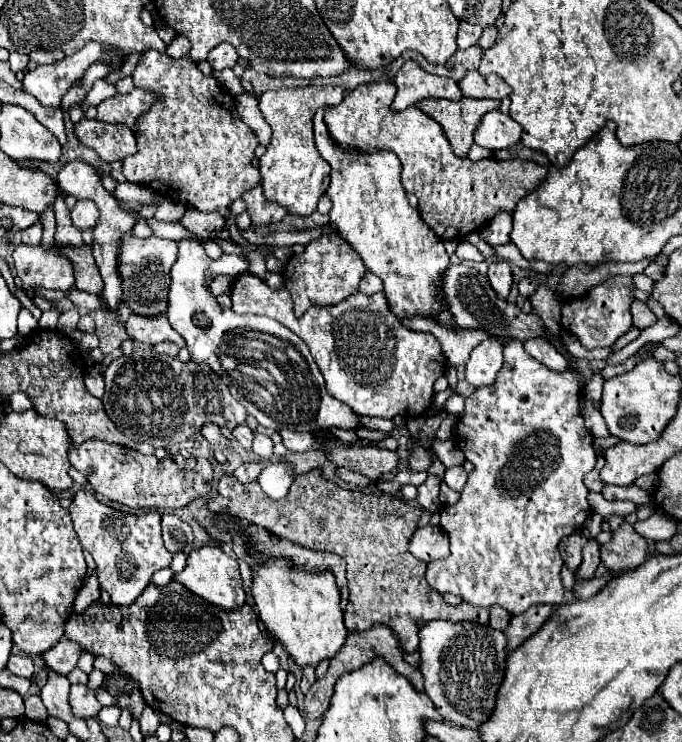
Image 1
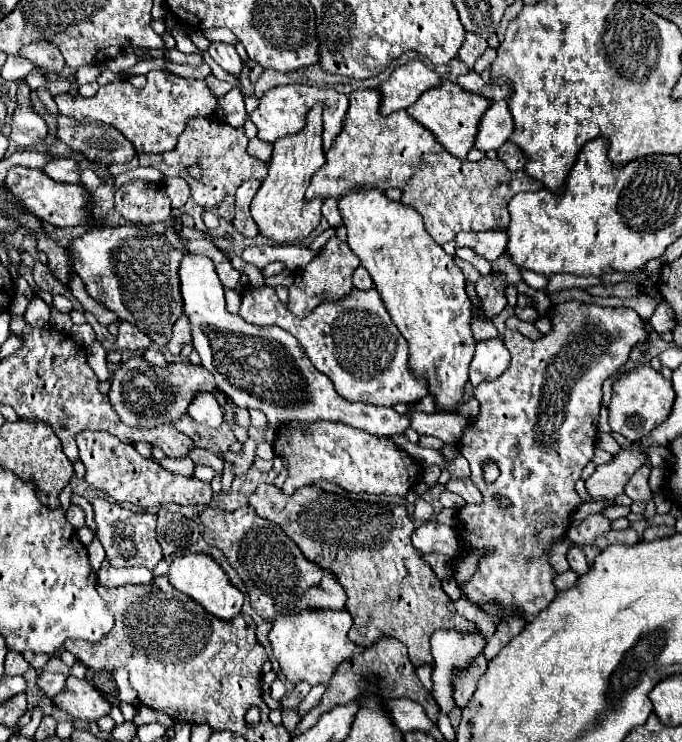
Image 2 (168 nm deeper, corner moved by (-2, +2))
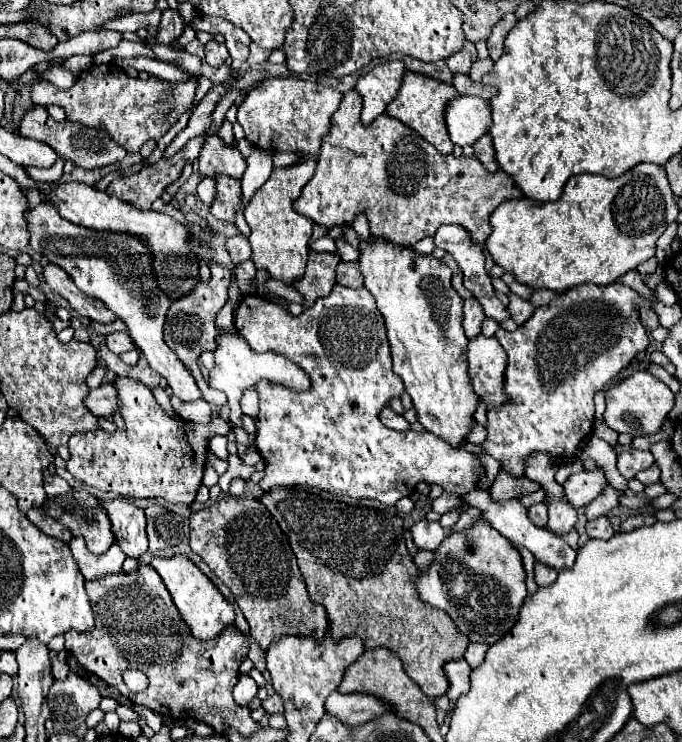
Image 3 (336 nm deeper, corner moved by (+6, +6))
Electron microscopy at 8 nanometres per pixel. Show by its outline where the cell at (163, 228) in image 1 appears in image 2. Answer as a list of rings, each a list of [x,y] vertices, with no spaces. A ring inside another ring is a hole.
[[[54,159],[54,161],[48,161],[42,171],[54,179],[54,181],[64,181],[64,183],[80,183],[78,179],[78,165],[72,161],[72,159]]]

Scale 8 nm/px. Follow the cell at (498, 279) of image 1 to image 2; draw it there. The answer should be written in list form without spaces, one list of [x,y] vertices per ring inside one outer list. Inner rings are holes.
[[[496,273],[494,277],[478,279],[478,283],[474,285],[474,293],[476,293],[478,305],[480,305],[480,307],[476,307],[476,315],[480,319],[492,319],[498,313],[502,313],[502,309],[506,307],[504,289],[506,289],[506,281],[500,273]]]

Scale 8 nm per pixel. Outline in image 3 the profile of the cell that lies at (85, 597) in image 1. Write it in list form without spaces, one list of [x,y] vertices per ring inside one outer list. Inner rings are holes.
[[[44,471],[44,489],[48,497],[66,497],[68,493],[72,493],[72,487],[68,485],[68,481],[64,481],[58,475],[52,477],[48,471]]]

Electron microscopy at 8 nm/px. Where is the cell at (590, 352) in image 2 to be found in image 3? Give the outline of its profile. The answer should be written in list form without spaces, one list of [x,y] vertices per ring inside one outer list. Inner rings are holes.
[[[586,283],[586,285],[572,287],[572,289],[568,289],[566,293],[558,295],[558,297],[556,297],[554,301],[550,301],[548,305],[538,307],[538,309],[534,311],[534,315],[532,315],[522,327],[518,327],[516,331],[506,331],[506,329],[502,329],[502,327],[496,331],[494,337],[500,341],[500,345],[502,345],[502,347],[506,349],[506,353],[508,353],[508,367],[506,367],[506,371],[504,371],[504,387],[502,387],[504,393],[506,393],[506,397],[508,397],[508,401],[506,401],[504,405],[498,405],[498,407],[488,409],[488,415],[486,415],[488,421],[486,421],[486,425],[484,425],[488,435],[486,435],[486,441],[482,443],[482,449],[484,449],[484,453],[492,455],[496,461],[502,463],[500,471],[506,471],[510,477],[520,479],[520,477],[526,475],[526,463],[528,463],[528,459],[530,459],[532,453],[546,453],[546,455],[560,457],[560,459],[568,459],[568,457],[574,457],[574,455],[576,455],[576,449],[580,447],[580,443],[592,433],[592,425],[594,425],[594,401],[592,401],[592,397],[594,397],[594,391],[602,389],[606,383],[610,383],[610,381],[636,357],[638,351],[642,351],[642,349],[648,347],[648,335],[646,335],[646,329],[642,327],[640,315],[638,315],[640,303],[642,303],[640,295],[638,295],[634,289],[624,287],[624,285],[620,285],[620,283],[610,283],[610,285]]]

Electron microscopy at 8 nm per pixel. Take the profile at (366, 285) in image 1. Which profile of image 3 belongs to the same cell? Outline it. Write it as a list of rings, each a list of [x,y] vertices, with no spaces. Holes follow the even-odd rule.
[[[342,261],[336,267],[336,281],[344,287],[362,287],[362,273],[358,269],[358,261]]]

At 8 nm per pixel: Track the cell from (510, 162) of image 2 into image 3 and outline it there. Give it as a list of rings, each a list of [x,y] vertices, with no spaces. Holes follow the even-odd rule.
[[[488,135],[480,137],[476,143],[474,143],[474,153],[476,157],[482,161],[482,165],[490,171],[490,173],[496,173],[498,171],[498,161],[496,161],[496,153],[492,149],[492,139]]]

